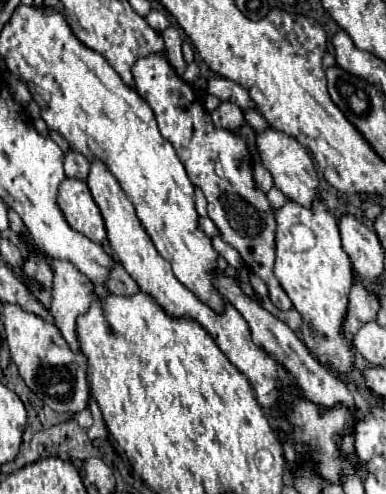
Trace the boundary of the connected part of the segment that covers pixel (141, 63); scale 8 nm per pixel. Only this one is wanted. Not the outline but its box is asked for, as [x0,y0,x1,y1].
[132,53,292,311]

